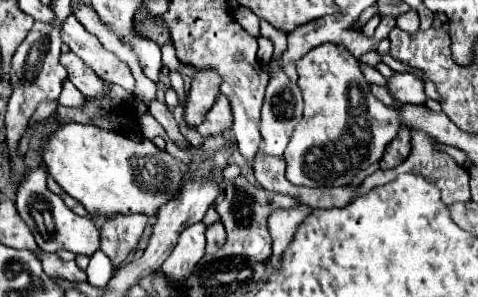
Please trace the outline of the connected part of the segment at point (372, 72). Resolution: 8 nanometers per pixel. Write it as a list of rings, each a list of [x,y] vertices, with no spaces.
[[[360,63],[360,68],[368,83],[377,84],[380,86],[387,86],[386,79],[375,68],[372,68],[363,63]]]

